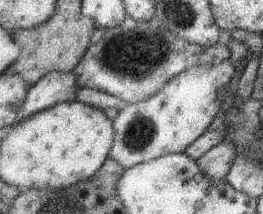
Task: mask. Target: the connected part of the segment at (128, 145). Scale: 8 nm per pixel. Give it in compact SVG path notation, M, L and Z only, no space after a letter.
M230 60L222 61L220 64L193 66L174 75L165 85L162 85L158 92L143 101L127 104L118 110L117 115L112 120L114 136L108 153L124 169L137 165L138 163L155 159L163 154L178 154L199 137L215 114L224 108L221 107L221 101L216 91L227 85L229 78L233 75L233 64Z

